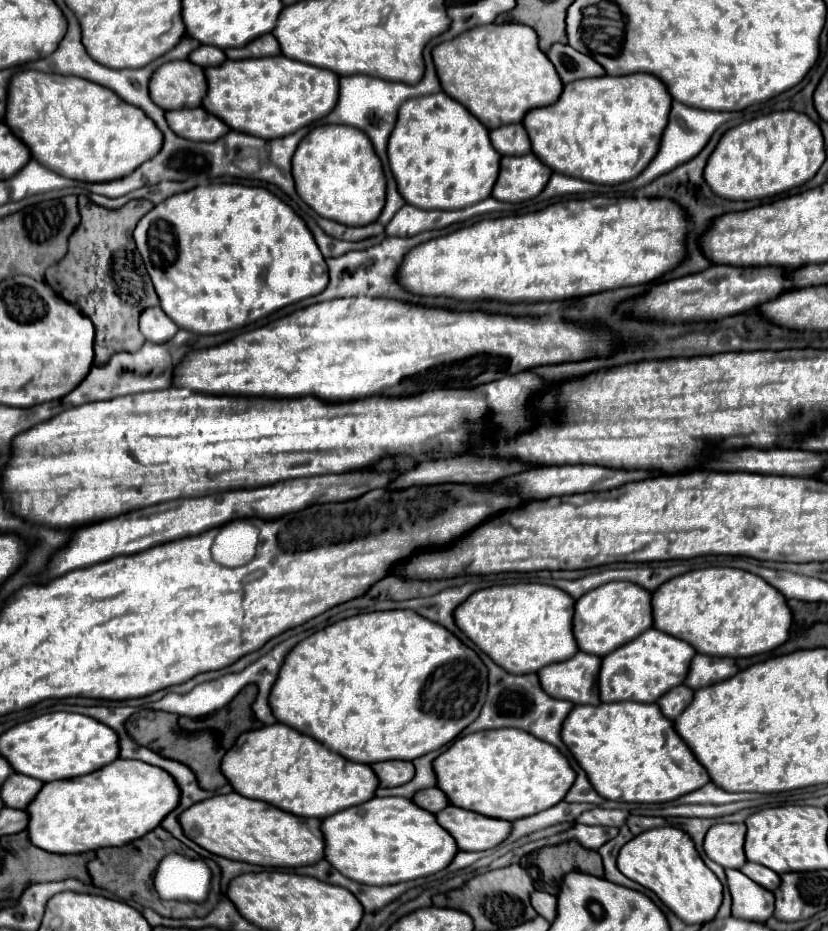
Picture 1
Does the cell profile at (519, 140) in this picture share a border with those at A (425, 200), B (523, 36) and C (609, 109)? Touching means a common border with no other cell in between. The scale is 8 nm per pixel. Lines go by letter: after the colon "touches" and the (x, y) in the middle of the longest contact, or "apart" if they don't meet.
A: touches (492, 145)
B: touches (505, 125)
C: touches (528, 136)

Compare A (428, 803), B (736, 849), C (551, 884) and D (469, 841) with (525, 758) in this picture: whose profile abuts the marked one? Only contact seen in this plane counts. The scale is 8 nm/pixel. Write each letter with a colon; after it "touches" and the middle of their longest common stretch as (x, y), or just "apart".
A: touches (443, 794)
B: apart
C: apart
D: touches (479, 813)

